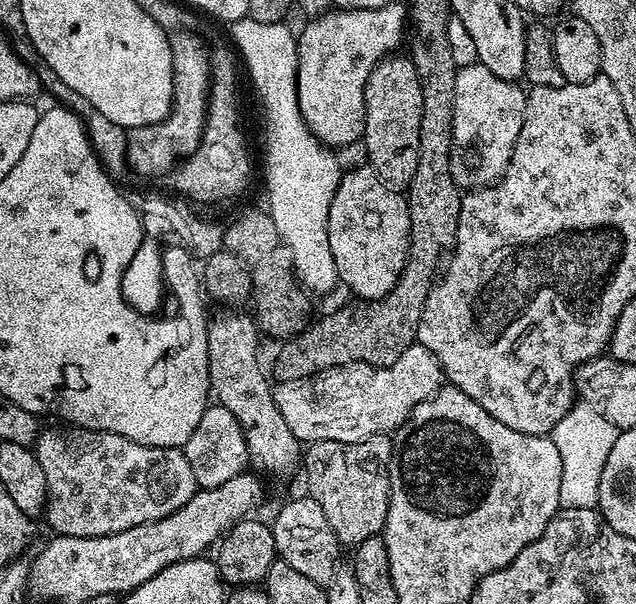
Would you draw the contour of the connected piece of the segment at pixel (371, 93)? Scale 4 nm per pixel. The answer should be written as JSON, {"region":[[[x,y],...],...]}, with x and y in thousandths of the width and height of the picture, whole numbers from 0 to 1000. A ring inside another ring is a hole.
{"region":[[[612,91],[582,118],[572,146],[572,224],[569,242],[579,252],[577,272],[618,310],[638,310],[657,283],[657,224],[664,210],[664,137],[651,118],[646,93]]]}

